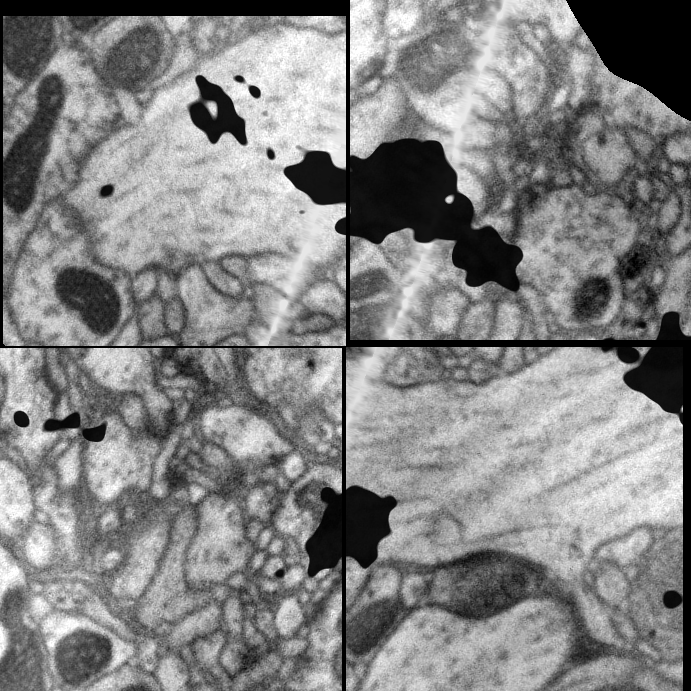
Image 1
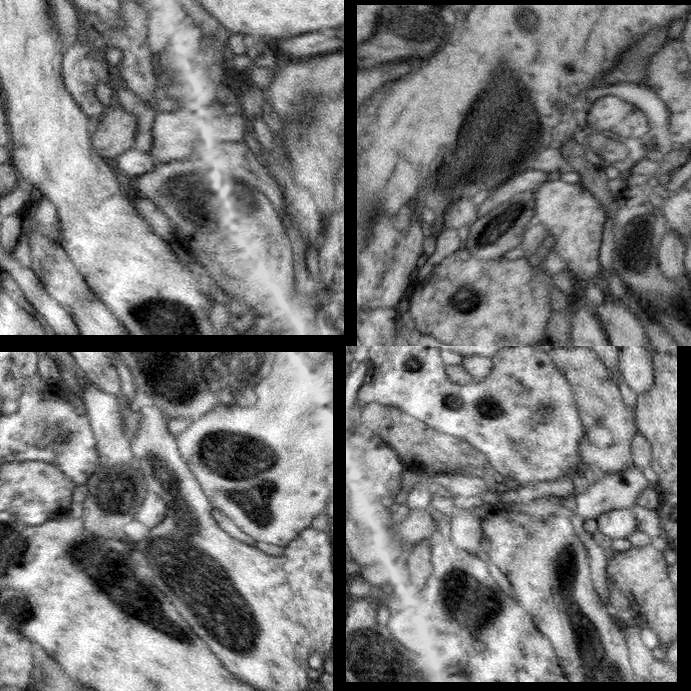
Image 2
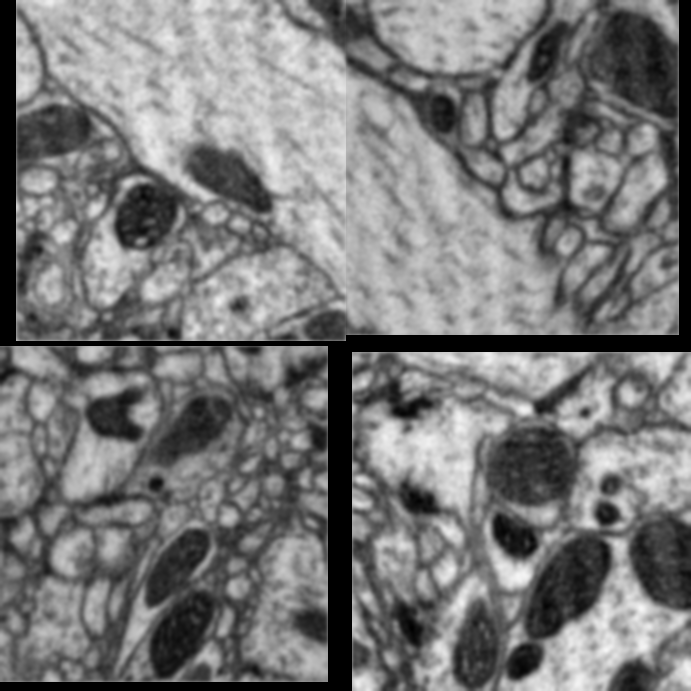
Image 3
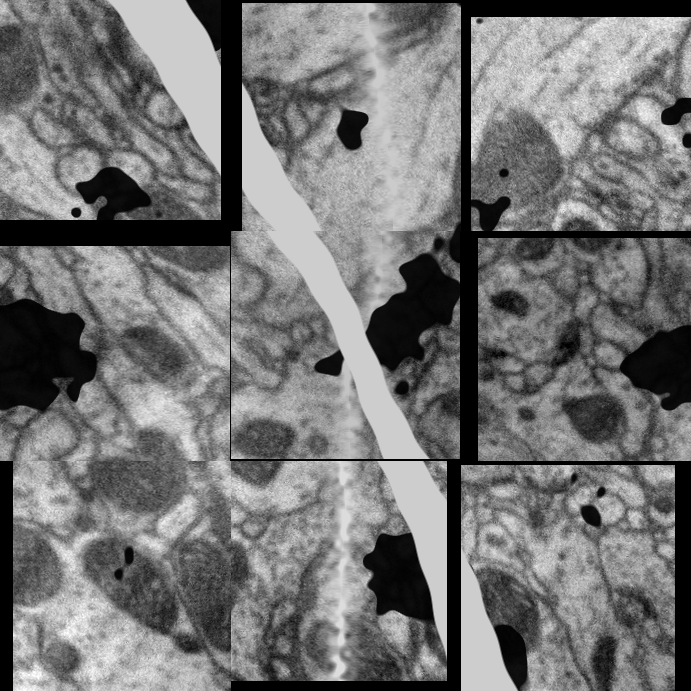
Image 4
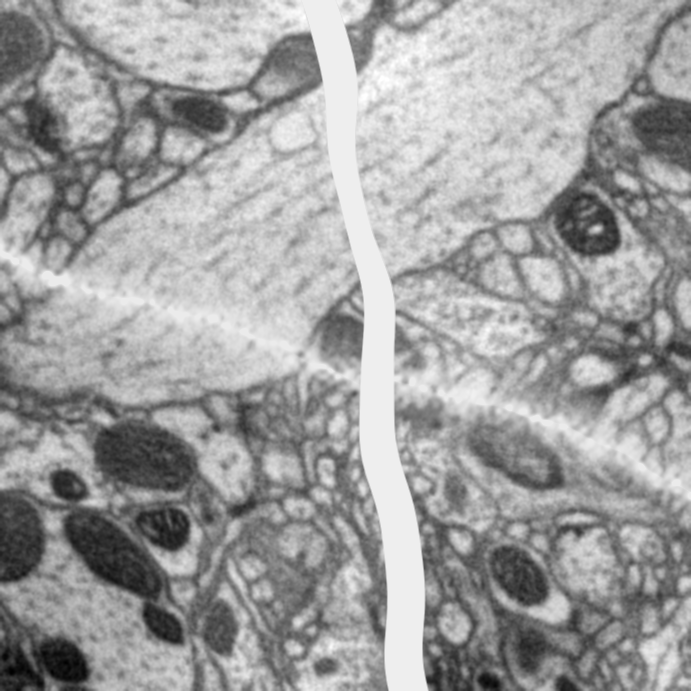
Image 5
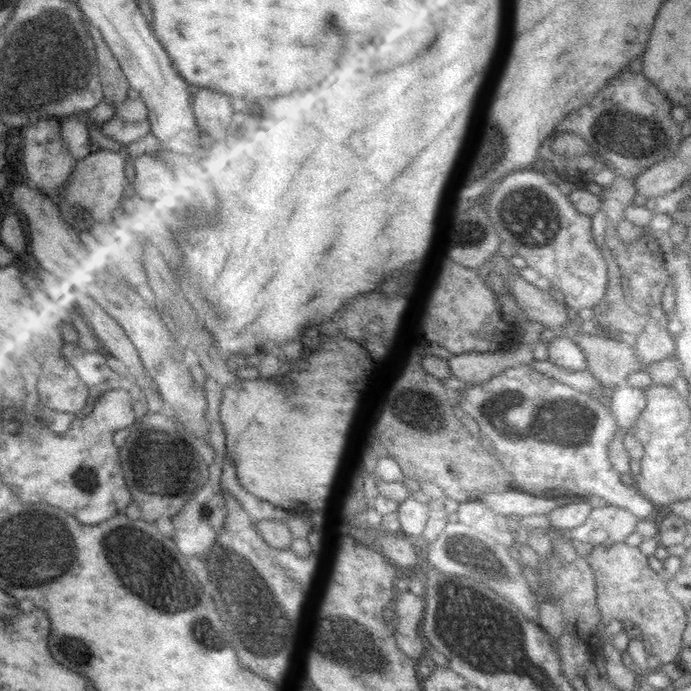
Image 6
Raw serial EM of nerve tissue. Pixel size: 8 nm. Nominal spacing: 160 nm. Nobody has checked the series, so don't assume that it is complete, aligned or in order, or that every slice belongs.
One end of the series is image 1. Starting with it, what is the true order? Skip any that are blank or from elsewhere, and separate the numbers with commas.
1, 5, 3, 6, 4, 2

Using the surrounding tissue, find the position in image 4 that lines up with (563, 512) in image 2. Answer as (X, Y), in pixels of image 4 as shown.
(570, 500)

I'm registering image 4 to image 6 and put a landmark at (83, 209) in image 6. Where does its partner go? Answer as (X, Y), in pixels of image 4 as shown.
(55, 208)

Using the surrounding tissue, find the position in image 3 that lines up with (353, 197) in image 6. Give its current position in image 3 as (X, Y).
(347, 192)

